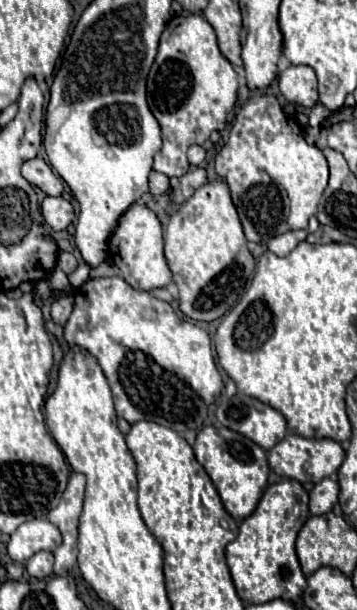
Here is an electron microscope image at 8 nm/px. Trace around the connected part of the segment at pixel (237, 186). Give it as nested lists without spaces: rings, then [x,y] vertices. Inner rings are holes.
[[[260,95],[258,99],[248,99],[240,111],[236,113],[236,119],[232,123],[228,141],[222,145],[222,149],[216,153],[214,159],[216,173],[228,183],[232,201],[234,197],[244,197],[250,193],[254,197],[258,187],[258,173],[264,171],[266,177],[276,181],[280,187],[286,189],[290,199],[290,213],[288,213],[288,225],[276,227],[280,231],[290,229],[306,229],[308,219],[316,213],[318,201],[322,197],[324,187],[328,185],[328,163],[322,151],[316,145],[308,145],[302,133],[302,127],[288,119],[274,95]]]

